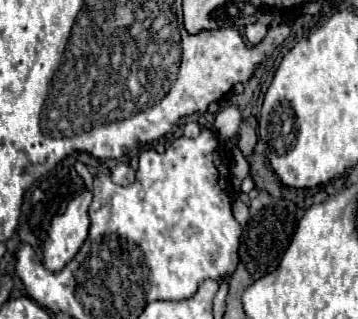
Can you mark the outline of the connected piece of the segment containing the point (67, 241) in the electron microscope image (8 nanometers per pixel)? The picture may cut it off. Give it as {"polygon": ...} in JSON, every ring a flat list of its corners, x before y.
{"polygon":[[81,188,69,200,65,212,51,218,51,224,49,224,49,230,47,230,47,238,43,242,43,264,45,264,47,270,51,270,51,272,63,270,65,264,71,262,75,258,75,254,79,252,79,248,83,246,83,242,87,238,87,232,89,232,89,214,87,214,87,208,91,204,91,196,93,196,91,190]]}

